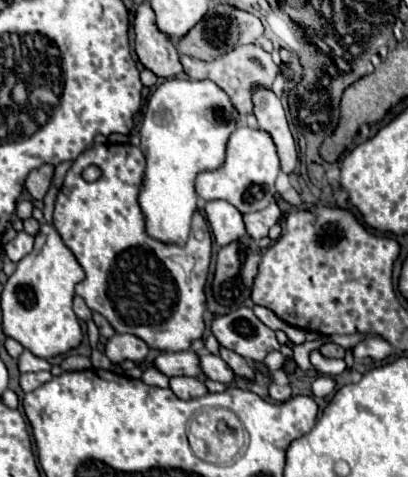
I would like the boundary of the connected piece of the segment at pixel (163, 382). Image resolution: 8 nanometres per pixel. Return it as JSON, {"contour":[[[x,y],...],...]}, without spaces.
{"contour":[[[157,367],[145,369],[145,373],[143,373],[141,379],[143,379],[147,385],[157,385],[157,387],[167,387],[167,385],[169,385],[169,377],[163,375]]]}

